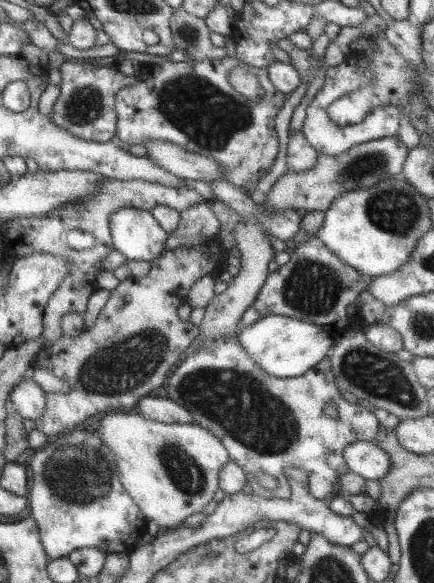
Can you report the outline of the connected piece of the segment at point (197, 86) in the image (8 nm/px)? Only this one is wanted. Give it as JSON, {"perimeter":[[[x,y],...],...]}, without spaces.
{"perimeter":[[[223,57],[222,59],[206,59],[206,61],[198,61],[198,63],[194,63],[194,61],[190,61],[187,59],[186,61],[180,61],[178,63],[174,63],[174,61],[164,61],[158,62],[155,64],[152,63],[143,63],[138,65],[138,74],[136,83],[132,85],[132,87],[122,87],[116,92],[114,110],[117,114],[117,131],[116,138],[128,143],[131,145],[144,145],[146,144],[146,140],[166,140],[168,142],[172,142],[179,146],[184,146],[184,148],[188,149],[188,151],[193,151],[194,153],[198,153],[200,155],[206,155],[206,157],[212,157],[212,159],[216,159],[220,165],[222,165],[222,175],[228,179],[230,183],[234,183],[236,187],[240,187],[244,190],[246,185],[250,185],[250,183],[254,183],[254,185],[258,184],[258,181],[262,179],[264,173],[268,173],[272,166],[274,165],[274,161],[276,161],[276,157],[278,157],[278,134],[276,130],[274,130],[274,121],[276,116],[280,112],[281,108],[284,106],[285,101],[288,99],[287,94],[284,92],[278,91],[272,84],[272,80],[268,77],[268,70],[266,68],[256,68],[253,70],[257,81],[262,83],[261,87],[266,89],[266,93],[263,93],[262,99],[259,101],[251,101],[251,99],[246,99],[244,95],[241,95],[240,92],[232,84],[230,80],[228,80],[228,71],[232,69],[232,67],[242,66],[244,63],[238,62],[238,57]]]}

